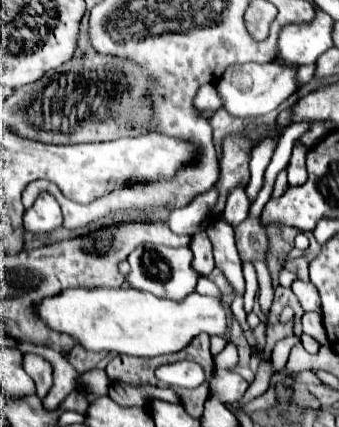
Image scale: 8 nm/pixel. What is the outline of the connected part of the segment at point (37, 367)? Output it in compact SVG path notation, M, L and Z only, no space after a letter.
M25 355L23 357L23 369L25 373L35 381L37 397L45 397L53 385L53 367L49 361L45 361L39 355Z

